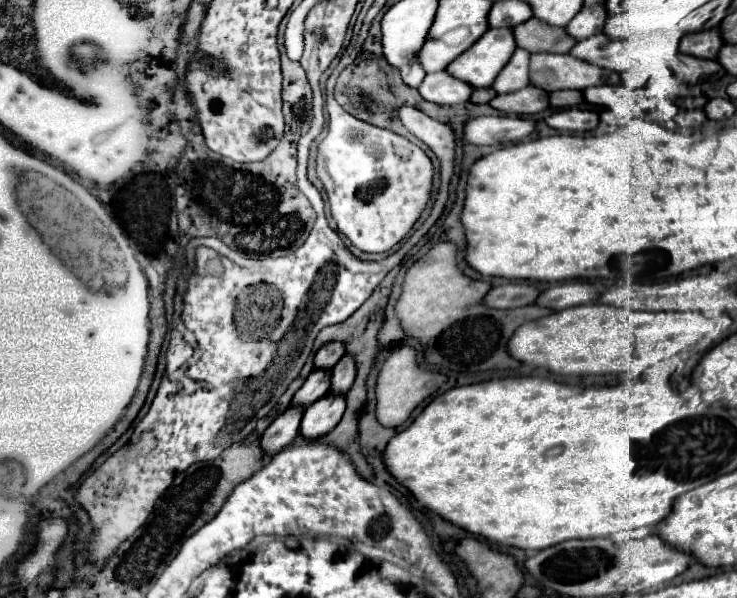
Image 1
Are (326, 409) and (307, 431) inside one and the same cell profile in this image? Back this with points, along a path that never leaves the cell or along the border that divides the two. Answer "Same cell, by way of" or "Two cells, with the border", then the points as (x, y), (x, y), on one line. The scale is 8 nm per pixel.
Same cell, by way of (317, 411)

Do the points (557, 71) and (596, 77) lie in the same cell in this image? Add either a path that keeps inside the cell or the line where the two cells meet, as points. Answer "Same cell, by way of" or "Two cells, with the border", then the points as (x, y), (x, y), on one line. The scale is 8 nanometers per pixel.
Same cell, by way of (562, 79)

